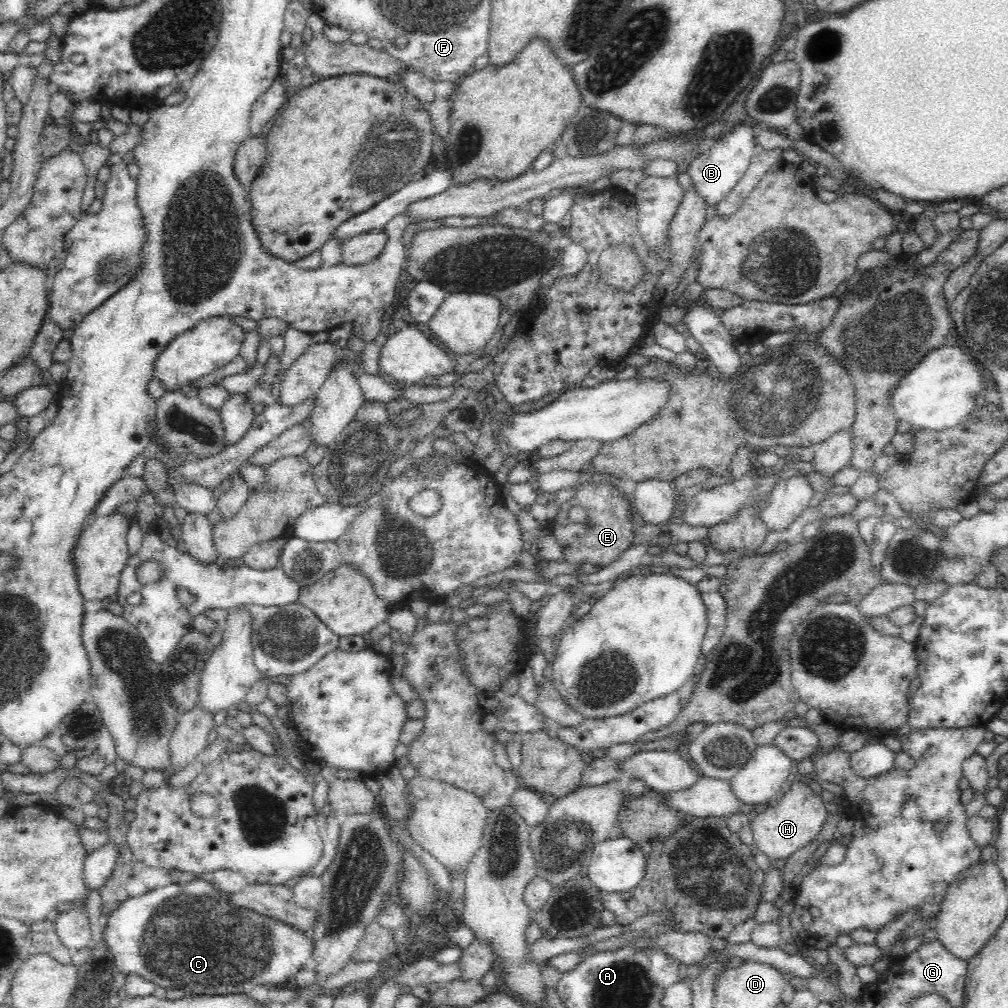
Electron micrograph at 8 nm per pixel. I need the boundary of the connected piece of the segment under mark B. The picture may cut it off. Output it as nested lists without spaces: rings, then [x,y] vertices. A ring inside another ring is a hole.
[[[752,125],[736,126],[732,132],[722,135],[718,142],[706,147],[690,162],[686,173],[696,193],[704,198],[706,208],[709,206],[716,208],[747,171],[754,148],[757,147],[752,136],[752,127]]]

